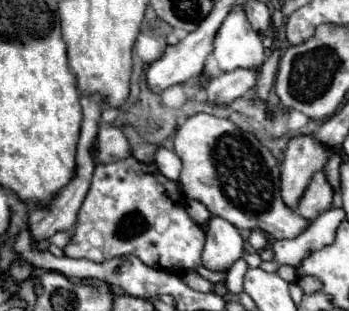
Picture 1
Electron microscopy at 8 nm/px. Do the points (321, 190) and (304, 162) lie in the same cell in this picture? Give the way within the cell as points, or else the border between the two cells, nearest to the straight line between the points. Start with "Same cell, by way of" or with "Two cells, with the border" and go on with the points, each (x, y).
Two cells, with the border (296, 210), (299, 206), (299, 201), (303, 198), (309, 183), (311, 183), (311, 179), (313, 179), (313, 175), (317, 171), (323, 170)

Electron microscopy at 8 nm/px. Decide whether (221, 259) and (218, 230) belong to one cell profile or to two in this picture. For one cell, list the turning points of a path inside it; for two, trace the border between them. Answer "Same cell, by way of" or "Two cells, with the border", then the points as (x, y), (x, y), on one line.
Same cell, by way of (222, 258)

